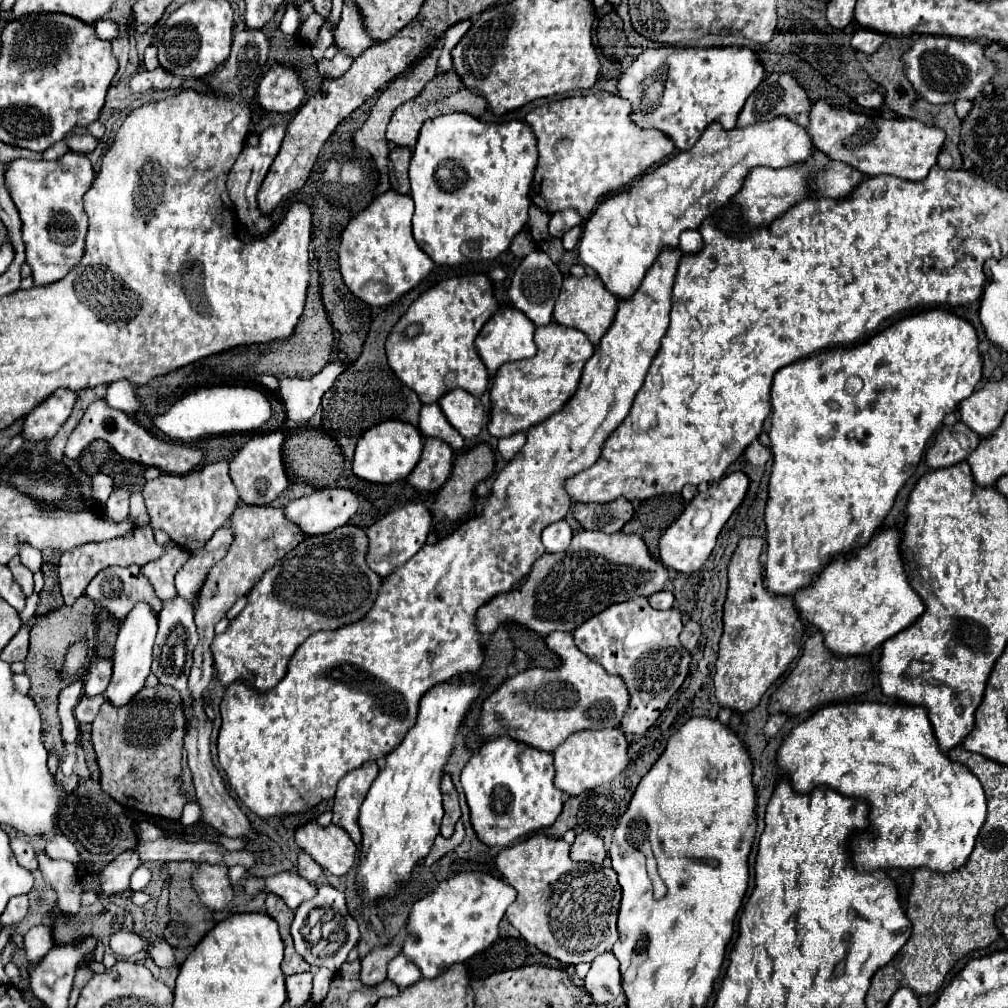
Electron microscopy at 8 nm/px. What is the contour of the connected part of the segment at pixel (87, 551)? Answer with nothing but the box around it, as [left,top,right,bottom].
[57,527,165,605]

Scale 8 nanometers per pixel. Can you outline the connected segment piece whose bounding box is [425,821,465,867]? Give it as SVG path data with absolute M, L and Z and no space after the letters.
M459 821L459 823L455 825L455 833L453 833L449 839L443 839L441 835L435 839L435 843L433 843L433 847L431 847L431 853L429 853L427 859L425 859L425 865L427 865L427 867L433 865L433 863L439 861L443 855L447 855L449 851L453 851L457 845L461 845L463 837L465 837L465 831L463 831L463 823Z

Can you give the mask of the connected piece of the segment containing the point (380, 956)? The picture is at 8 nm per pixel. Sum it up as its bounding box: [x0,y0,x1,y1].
[361,947,401,987]

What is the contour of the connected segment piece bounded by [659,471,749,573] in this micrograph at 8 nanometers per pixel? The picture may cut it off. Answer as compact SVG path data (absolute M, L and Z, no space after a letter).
M735 471L727 477L723 477L715 487L711 487L705 495L695 495L693 501L685 507L681 517L661 535L659 539L659 559L667 569L681 571L681 573L693 573L697 571L707 557L711 555L715 547L715 539L721 533L723 525L731 517L731 513L739 507L749 487L749 479L745 473Z

